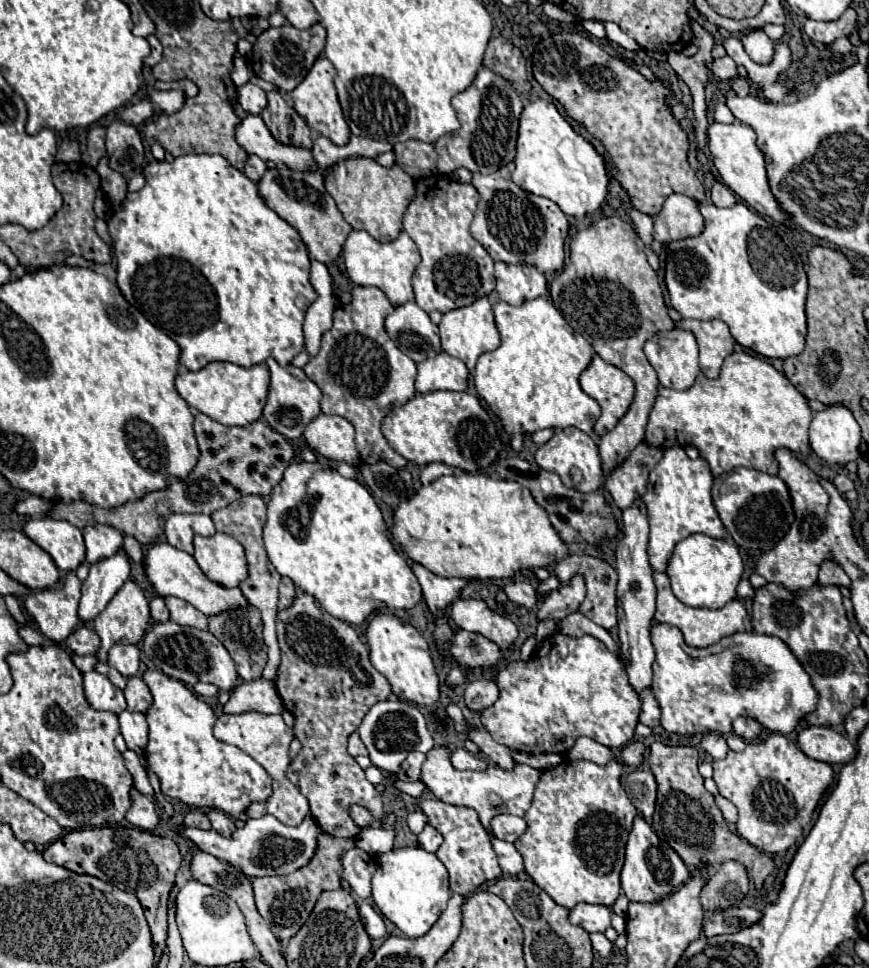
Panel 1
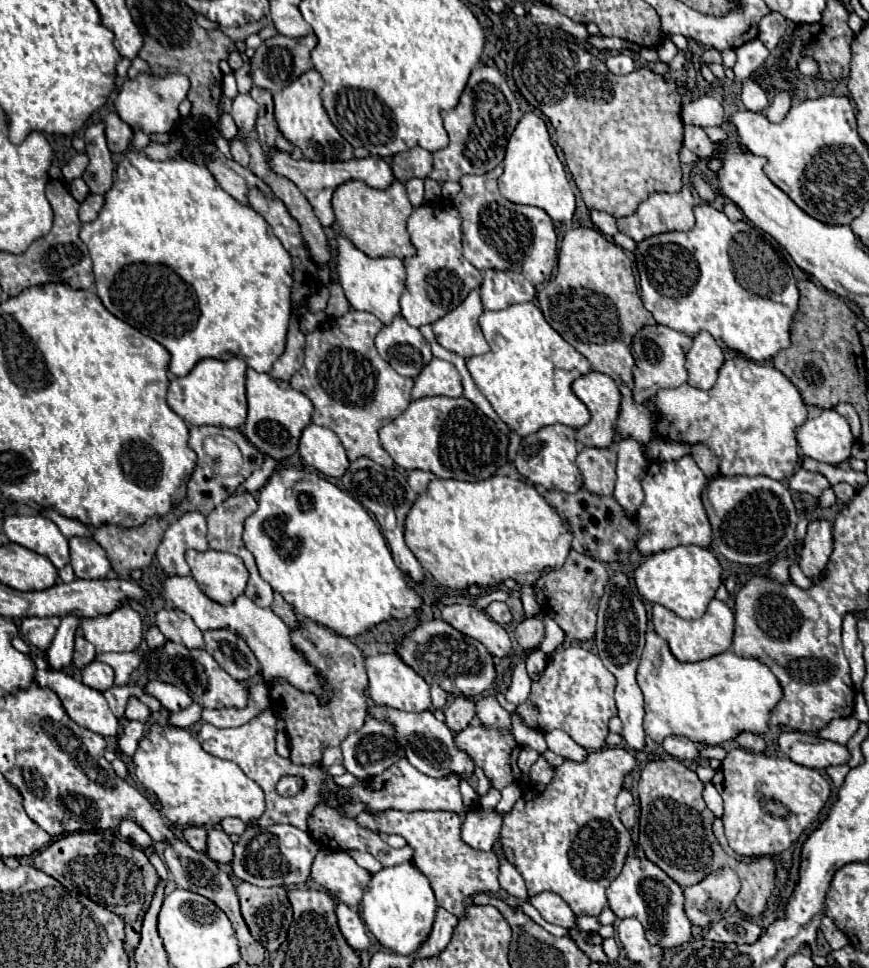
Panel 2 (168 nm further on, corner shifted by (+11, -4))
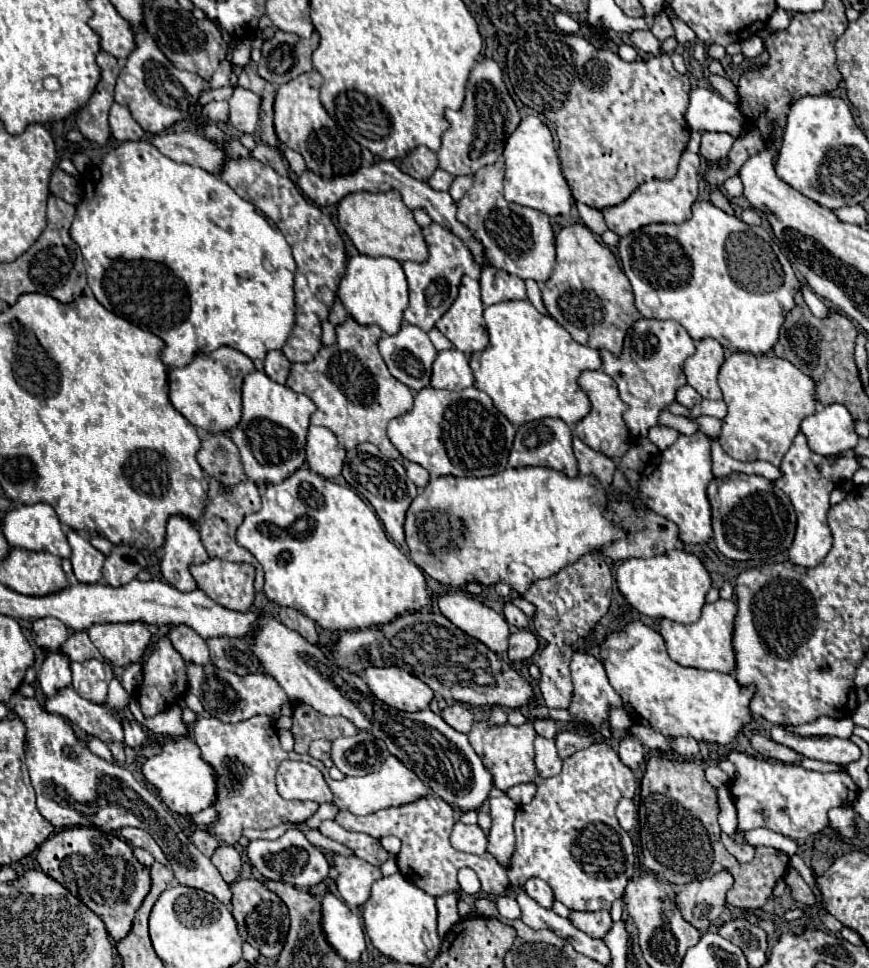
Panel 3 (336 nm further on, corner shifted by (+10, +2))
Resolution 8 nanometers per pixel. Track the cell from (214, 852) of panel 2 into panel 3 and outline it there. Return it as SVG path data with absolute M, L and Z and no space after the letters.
M221 843L219 849L215 851L215 855L211 857L211 861L219 869L221 877L225 879L225 883L231 885L233 881L237 881L237 877L241 873L241 855L237 853L235 847Z

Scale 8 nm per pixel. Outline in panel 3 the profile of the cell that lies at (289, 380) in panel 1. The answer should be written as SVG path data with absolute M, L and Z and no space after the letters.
M259 369L245 377L243 417L231 431L231 441L239 449L247 479L251 479L257 487L277 485L305 465L305 437L309 429L309 417L315 409L317 407L309 397L271 381Z

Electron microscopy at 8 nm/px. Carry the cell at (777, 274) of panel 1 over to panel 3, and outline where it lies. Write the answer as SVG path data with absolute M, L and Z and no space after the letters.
M697 201L693 205L693 217L689 221L683 221L679 225L667 225L667 223L653 223L653 225L645 225L641 227L637 233L629 233L625 237L619 239L619 259L621 259L621 267L631 283L631 289L633 289L633 297L635 297L635 307L637 311L647 317L647 319L673 319L677 323L681 323L687 333L691 335L693 341L701 341L701 339L707 339L707 337L713 337L717 341L723 343L723 347L727 349L733 349L733 351L745 351L745 353L767 353L773 349L773 345L777 343L777 337L779 337L779 327L783 325L783 319L785 315L793 309L793 295L795 295L795 287L799 285L791 265L785 265L781 267L777 255L773 253L771 245L765 243L759 235L755 235L751 231L749 225L745 225L741 219L737 219L735 215L727 215L723 213L721 209L717 209L713 203L709 201Z

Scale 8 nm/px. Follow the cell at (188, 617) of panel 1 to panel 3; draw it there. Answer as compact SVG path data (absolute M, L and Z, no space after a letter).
M179 625L169 631L169 639L177 653L181 653L185 663L199 663L199 665L209 665L209 649L207 643L187 625Z

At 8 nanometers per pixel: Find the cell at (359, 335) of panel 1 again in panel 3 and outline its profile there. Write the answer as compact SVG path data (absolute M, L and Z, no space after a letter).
M351 317L345 321L345 325L337 327L337 343L331 347L321 347L317 357L311 363L293 363L287 377L287 387L295 393L305 393L315 405L317 411L311 415L313 425L323 425L329 431L335 433L339 445L343 449L355 449L359 443L373 443L379 447L379 451L389 459L399 459L401 453L393 447L393 443L387 437L387 423L395 417L401 417L413 409L413 393L409 387L399 383L383 363L377 343L381 339L381 329L377 325L373 327L361 327Z

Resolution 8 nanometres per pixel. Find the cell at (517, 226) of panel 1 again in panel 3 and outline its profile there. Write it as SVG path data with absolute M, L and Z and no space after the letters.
M503 159L479 169L475 173L473 187L457 203L457 219L467 225L485 245L487 259L493 267L505 269L507 273L521 279L533 279L537 283L543 283L551 277L555 265L555 235L549 223L549 215L515 203L507 203L503 197L503 179Z

